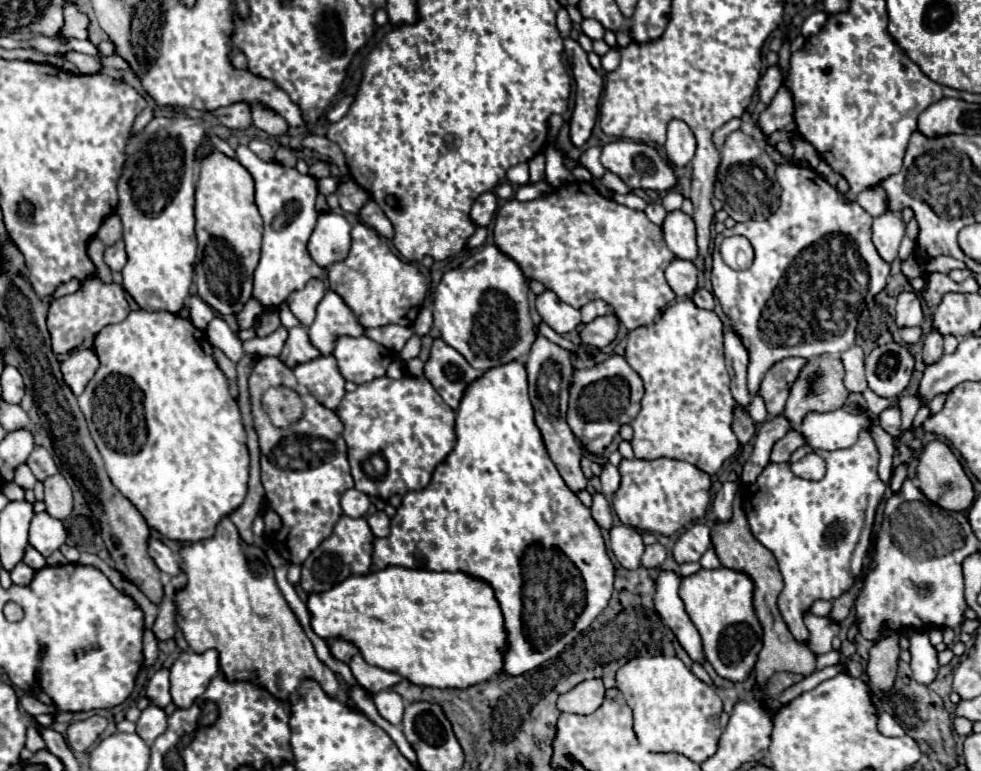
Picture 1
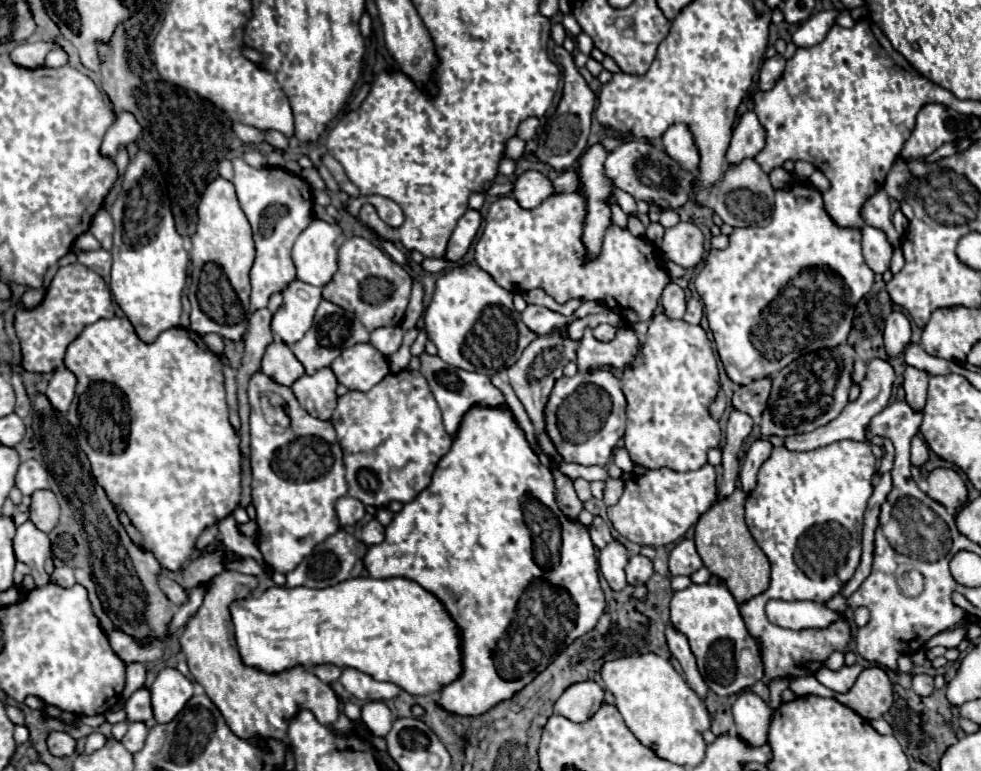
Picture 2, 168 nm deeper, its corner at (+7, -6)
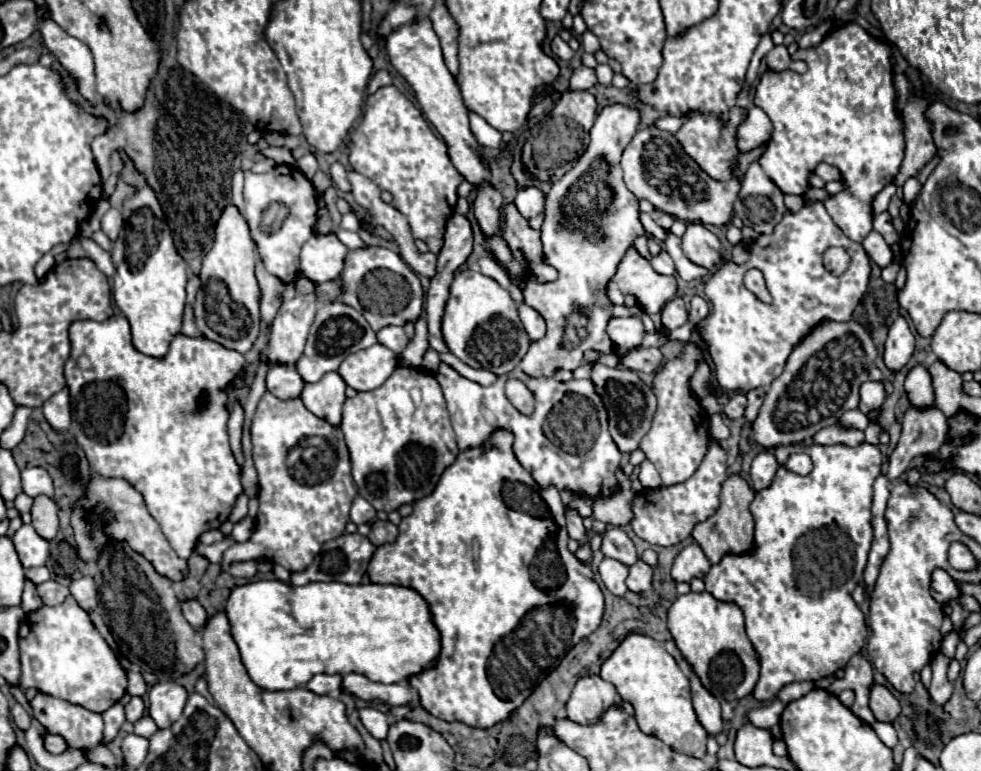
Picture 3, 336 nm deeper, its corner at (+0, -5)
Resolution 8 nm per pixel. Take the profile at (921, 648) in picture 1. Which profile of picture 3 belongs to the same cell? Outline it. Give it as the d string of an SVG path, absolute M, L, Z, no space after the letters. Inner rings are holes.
M936 655L932 659L932 683L930 683L930 697L934 703L944 705L950 695L952 695L952 683L948 683L946 679L946 667L948 667L948 659L942 655Z

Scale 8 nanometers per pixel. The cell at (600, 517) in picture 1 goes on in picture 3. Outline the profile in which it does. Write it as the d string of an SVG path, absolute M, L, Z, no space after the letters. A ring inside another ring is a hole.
M610 527L610 529L606 529L602 533L602 547L600 547L600 551L606 557L622 561L624 565L634 565L636 559L638 559L634 543L630 541L630 537L620 527Z

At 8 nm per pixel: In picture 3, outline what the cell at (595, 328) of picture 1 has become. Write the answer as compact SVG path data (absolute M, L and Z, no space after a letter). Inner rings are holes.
M612 317L608 321L608 337L620 349L632 349L642 343L644 327L638 317Z

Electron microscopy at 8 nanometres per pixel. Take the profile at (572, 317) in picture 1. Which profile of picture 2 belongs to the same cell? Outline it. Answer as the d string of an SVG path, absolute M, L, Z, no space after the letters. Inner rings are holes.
M529 304L523 314L521 314L525 326L535 332L535 334L549 334L553 328L565 328L567 322L573 320L573 316L561 316L557 312L551 312L549 308L545 306L535 306L535 304Z

